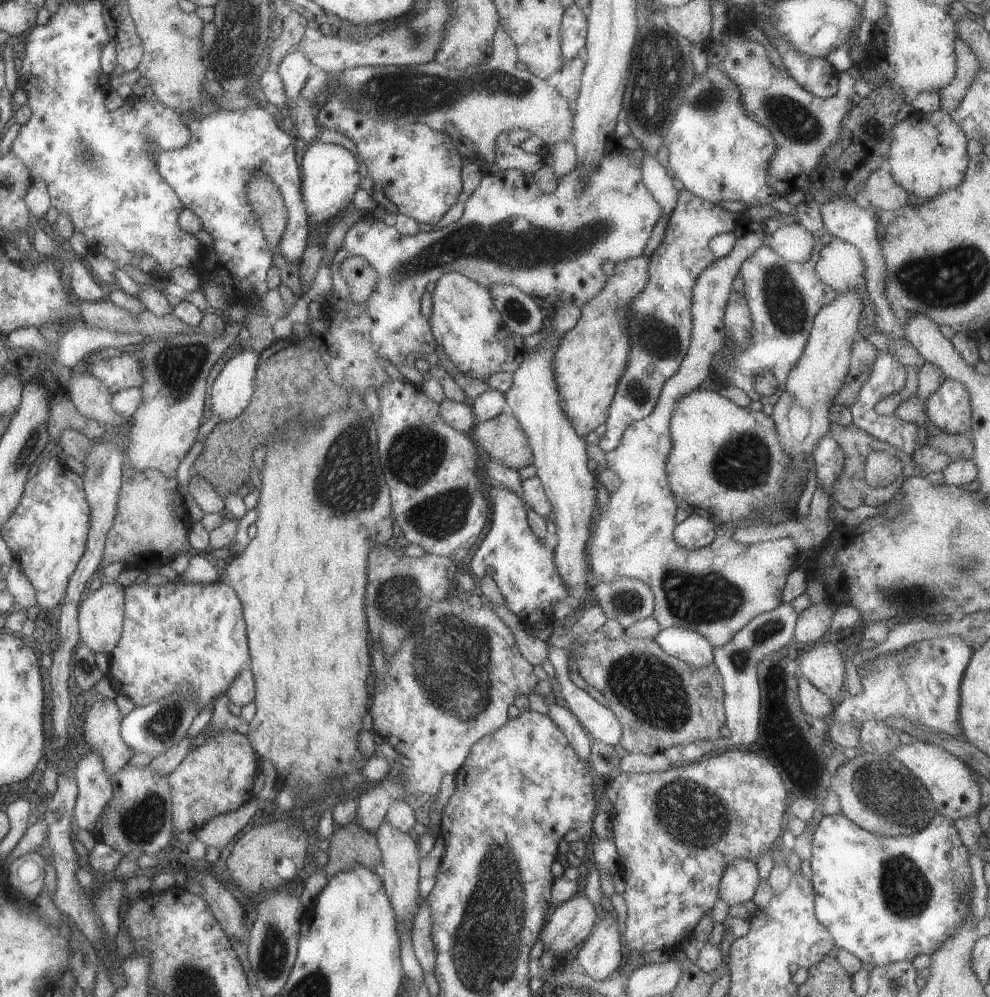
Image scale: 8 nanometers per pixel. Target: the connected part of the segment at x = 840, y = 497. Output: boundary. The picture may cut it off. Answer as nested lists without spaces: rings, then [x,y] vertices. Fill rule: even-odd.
[[[829,423],[829,435],[831,435],[833,440],[839,444],[839,448],[841,448],[844,456],[843,470],[841,470],[839,478],[833,482],[833,500],[843,506],[843,508],[851,510],[853,508],[857,508],[860,504],[876,507],[880,504],[884,504],[885,502],[889,502],[889,500],[893,498],[893,494],[899,490],[899,486],[901,486],[903,479],[917,476],[924,469],[922,465],[915,464],[915,462],[913,462],[911,455],[905,454],[896,448],[893,448],[893,446],[887,444],[886,442],[881,442],[875,440],[875,438],[871,438],[869,434],[864,433],[863,430],[857,428],[853,424],[849,426],[839,426],[835,423]],[[875,451],[887,452],[887,454],[895,456],[895,458],[898,458],[902,462],[901,474],[895,482],[888,484],[883,488],[871,488],[871,486],[867,486],[864,479],[866,456],[870,452]]]

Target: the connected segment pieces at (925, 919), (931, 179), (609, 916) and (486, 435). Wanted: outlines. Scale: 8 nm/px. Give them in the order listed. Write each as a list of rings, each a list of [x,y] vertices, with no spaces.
[[[833,813],[831,815],[823,815],[818,822],[814,831],[812,831],[812,847],[810,869],[812,872],[811,882],[813,892],[814,913],[817,922],[820,922],[833,938],[835,949],[845,949],[853,956],[856,956],[863,964],[871,964],[871,966],[880,967],[897,961],[912,961],[919,955],[930,955],[943,944],[947,942],[947,938],[951,938],[955,934],[955,930],[959,930],[959,926],[965,922],[965,918],[969,916],[969,900],[972,890],[972,878],[967,862],[967,848],[961,839],[954,826],[954,822],[937,815],[931,818],[931,822],[927,826],[913,834],[913,836],[897,836],[897,838],[885,838],[885,836],[877,836],[871,834],[856,824],[853,824],[849,818],[845,818],[841,813]]]
[[[941,108],[925,114],[913,109],[903,120],[894,123],[891,138],[886,155],[888,172],[908,194],[929,200],[959,186],[963,180],[970,157],[966,149],[968,138],[950,113]]]
[[[613,910],[606,912],[603,920],[598,920],[592,933],[577,950],[577,962],[589,978],[602,981],[619,968],[621,958],[625,957],[615,919]]]
[[[508,411],[486,421],[477,421],[471,437],[488,454],[489,459],[499,461],[513,470],[533,464],[527,436]]]

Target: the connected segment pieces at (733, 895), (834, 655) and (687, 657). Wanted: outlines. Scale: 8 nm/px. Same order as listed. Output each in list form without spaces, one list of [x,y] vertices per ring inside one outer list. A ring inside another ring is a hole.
[[[735,858],[723,870],[718,886],[718,898],[727,906],[741,904],[751,900],[755,890],[762,884],[757,868],[751,860]]]
[[[819,640],[802,649],[797,658],[798,674],[811,682],[821,694],[834,702],[844,697],[844,660],[833,644]]]
[[[669,627],[660,629],[653,642],[661,647],[663,652],[677,657],[693,666],[709,666],[713,662],[711,643],[693,630]]]

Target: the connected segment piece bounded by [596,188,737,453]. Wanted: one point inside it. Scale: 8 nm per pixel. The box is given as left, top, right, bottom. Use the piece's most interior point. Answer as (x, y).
(659, 323)

